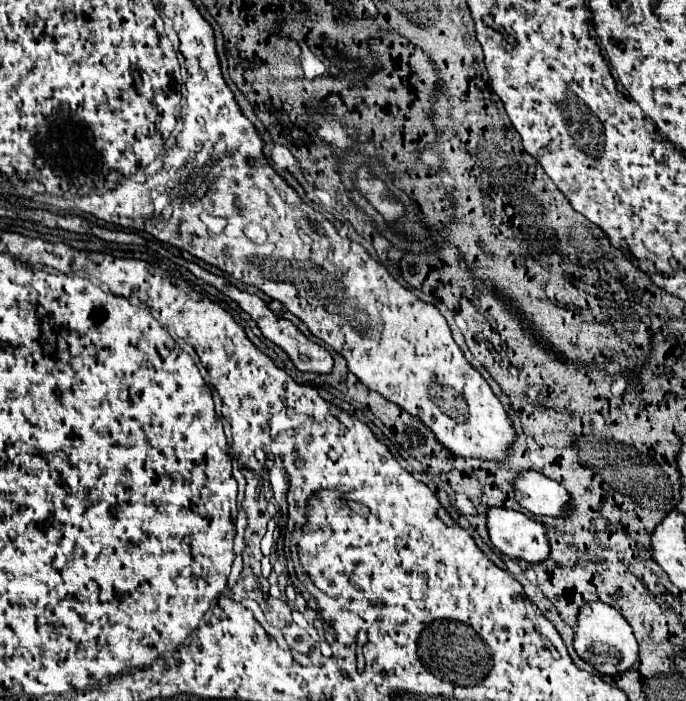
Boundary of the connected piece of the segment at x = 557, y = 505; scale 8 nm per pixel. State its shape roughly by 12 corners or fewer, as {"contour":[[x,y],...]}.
{"contour":[[520,471],[516,501],[534,515],[562,515],[568,491],[540,471]]}

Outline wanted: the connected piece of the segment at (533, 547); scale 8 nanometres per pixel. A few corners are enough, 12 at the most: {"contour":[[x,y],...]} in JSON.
{"contour":[[490,507],[490,541],[530,563],[548,557],[542,523],[506,507]]}

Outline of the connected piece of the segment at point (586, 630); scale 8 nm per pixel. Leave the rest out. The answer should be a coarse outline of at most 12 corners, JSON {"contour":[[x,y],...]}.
{"contour":[[584,603],[574,649],[602,675],[638,659],[632,627],[608,603]]}

